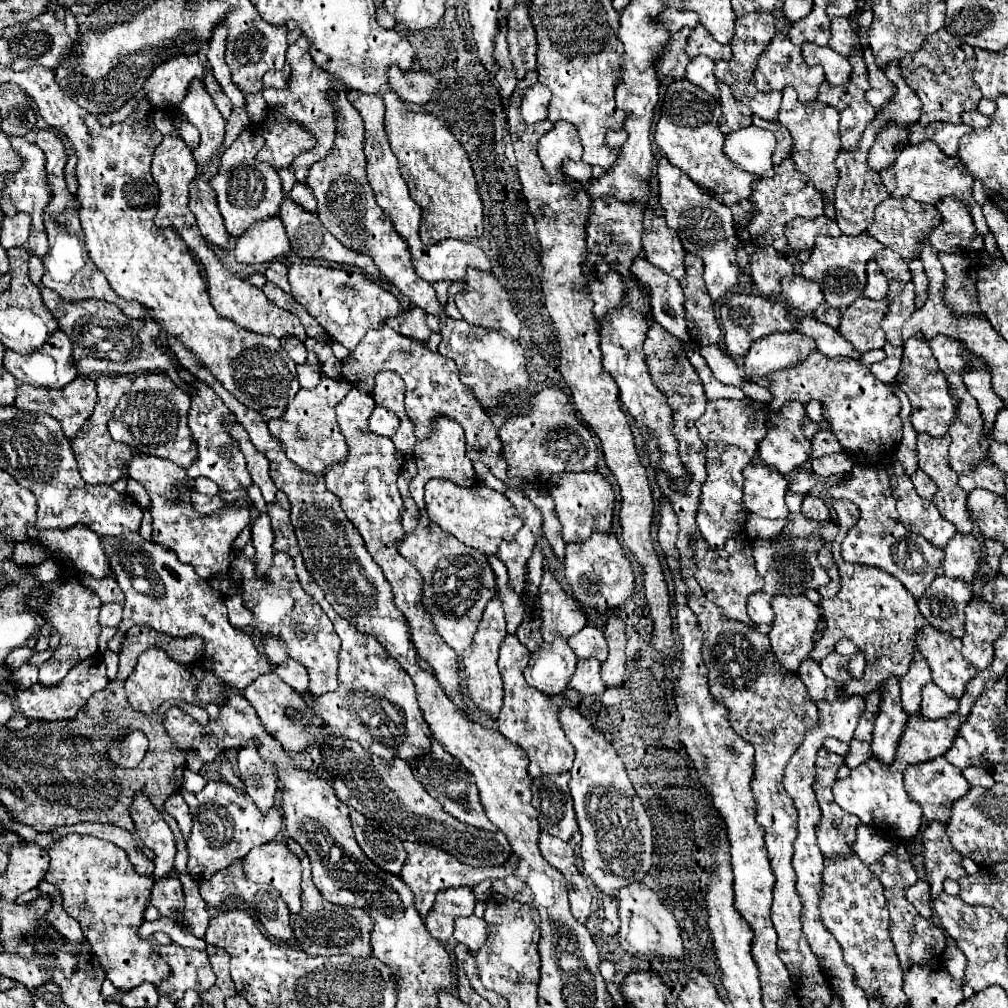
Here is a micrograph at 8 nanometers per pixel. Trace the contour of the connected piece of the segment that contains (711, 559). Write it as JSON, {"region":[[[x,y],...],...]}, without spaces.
{"region":[[[735,535],[726,542],[726,551],[729,554],[727,559],[721,559],[717,553],[713,553],[703,539],[695,539],[693,541],[693,551],[695,551],[695,561],[697,561],[697,581],[705,593],[705,597],[719,605],[723,609],[723,615],[727,615],[727,619],[733,621],[741,621],[749,627],[753,627],[753,621],[747,615],[747,597],[755,591],[759,591],[763,587],[763,579],[761,575],[755,571],[755,563],[753,563],[751,543],[745,541],[745,535]]]}

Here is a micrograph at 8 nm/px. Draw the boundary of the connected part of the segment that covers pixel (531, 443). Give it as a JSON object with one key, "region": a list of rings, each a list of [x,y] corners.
{"region":[[[543,387],[529,401],[529,413],[509,417],[501,429],[503,457],[509,463],[509,477],[539,483],[561,471],[595,471],[597,445],[591,431],[579,421],[567,395],[557,387]]]}

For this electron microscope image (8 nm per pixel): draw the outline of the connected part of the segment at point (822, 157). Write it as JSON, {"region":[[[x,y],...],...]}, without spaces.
{"region":[[[785,87],[783,91],[783,101],[779,109],[777,121],[789,129],[795,149],[793,149],[793,163],[801,173],[805,173],[815,189],[823,195],[827,201],[835,201],[835,185],[837,185],[837,167],[835,159],[837,153],[841,151],[841,137],[839,137],[839,115],[835,107],[827,107],[825,103],[813,101],[813,103],[799,103],[797,101],[797,91],[793,87]]]}

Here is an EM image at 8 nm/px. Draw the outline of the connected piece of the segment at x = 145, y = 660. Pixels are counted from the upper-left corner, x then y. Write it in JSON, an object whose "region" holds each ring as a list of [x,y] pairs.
{"region":[[[157,647],[147,649],[145,653],[141,653],[135,671],[125,681],[127,699],[129,699],[131,707],[135,711],[141,711],[141,713],[153,713],[159,705],[163,705],[169,699],[187,701],[187,703],[195,703],[195,705],[201,705],[203,701],[221,703],[223,689],[225,689],[225,683],[217,675],[213,675],[213,673],[197,673],[197,665],[195,663],[191,663],[189,667],[181,667],[179,663],[171,661]]]}

